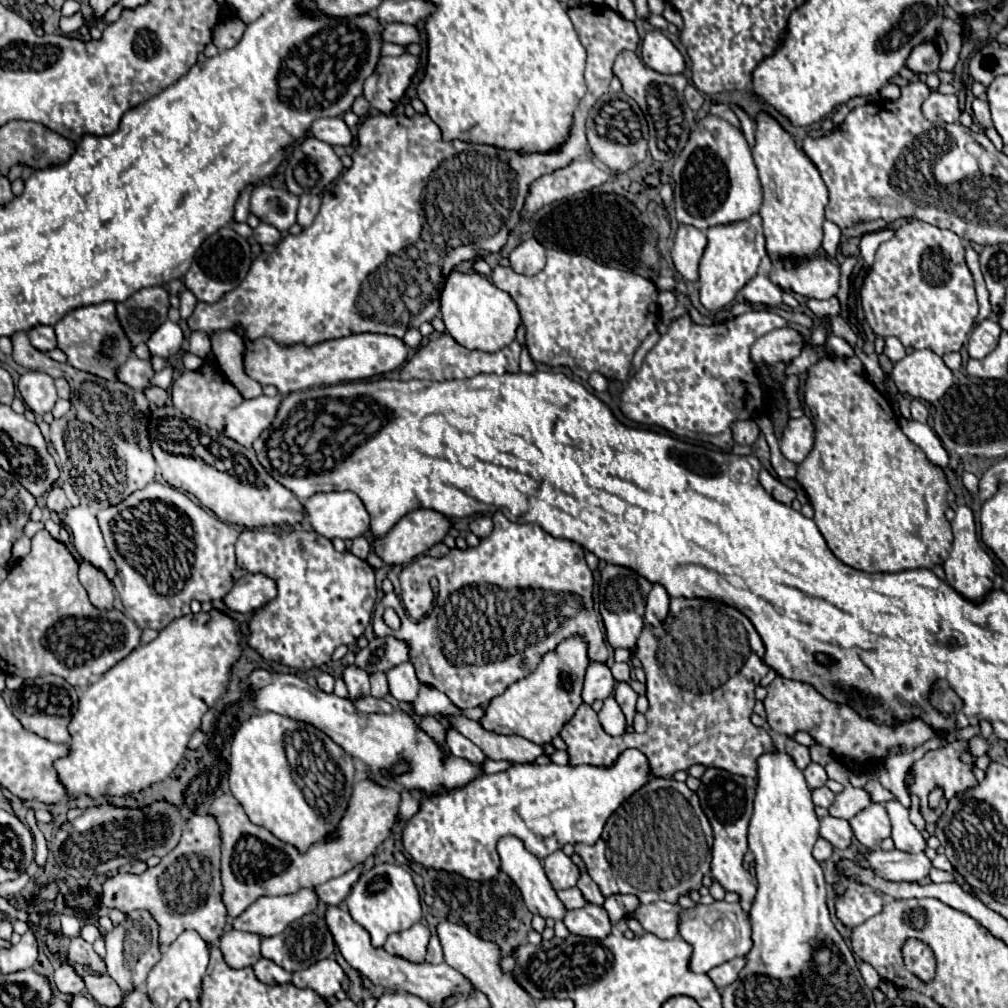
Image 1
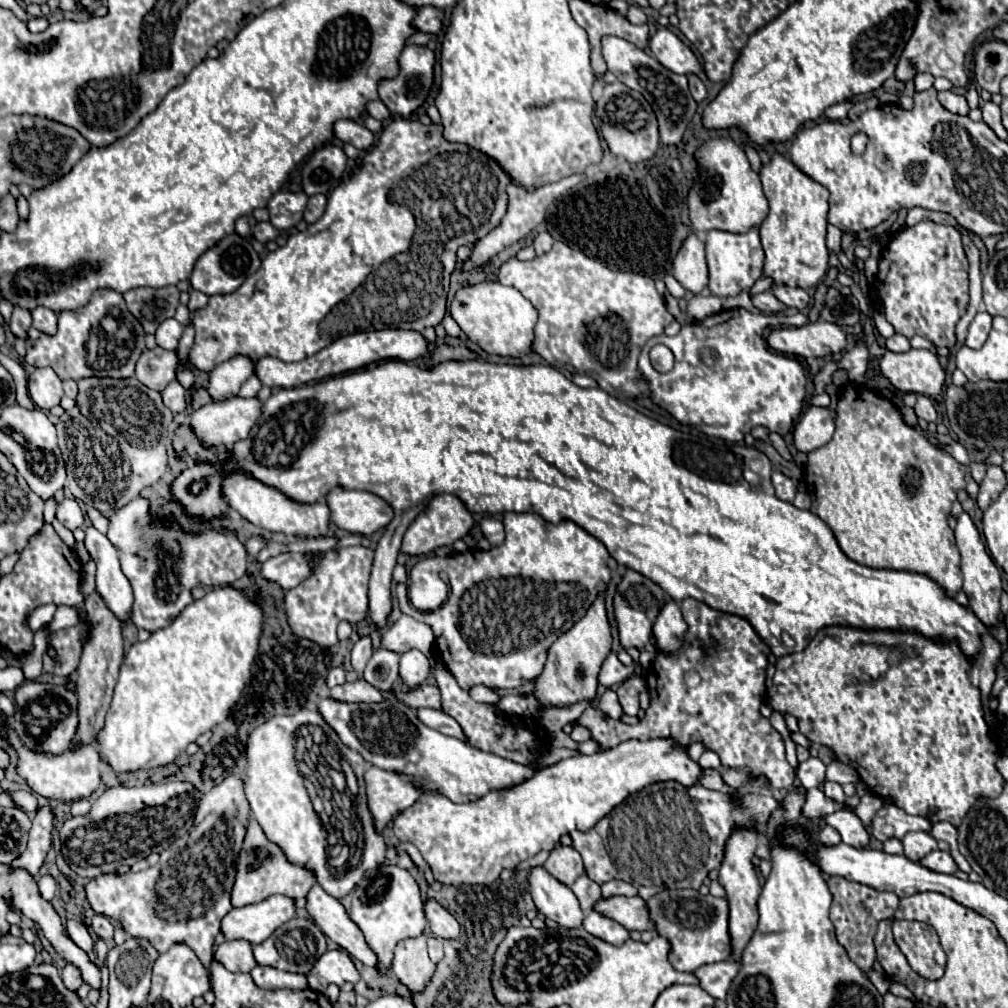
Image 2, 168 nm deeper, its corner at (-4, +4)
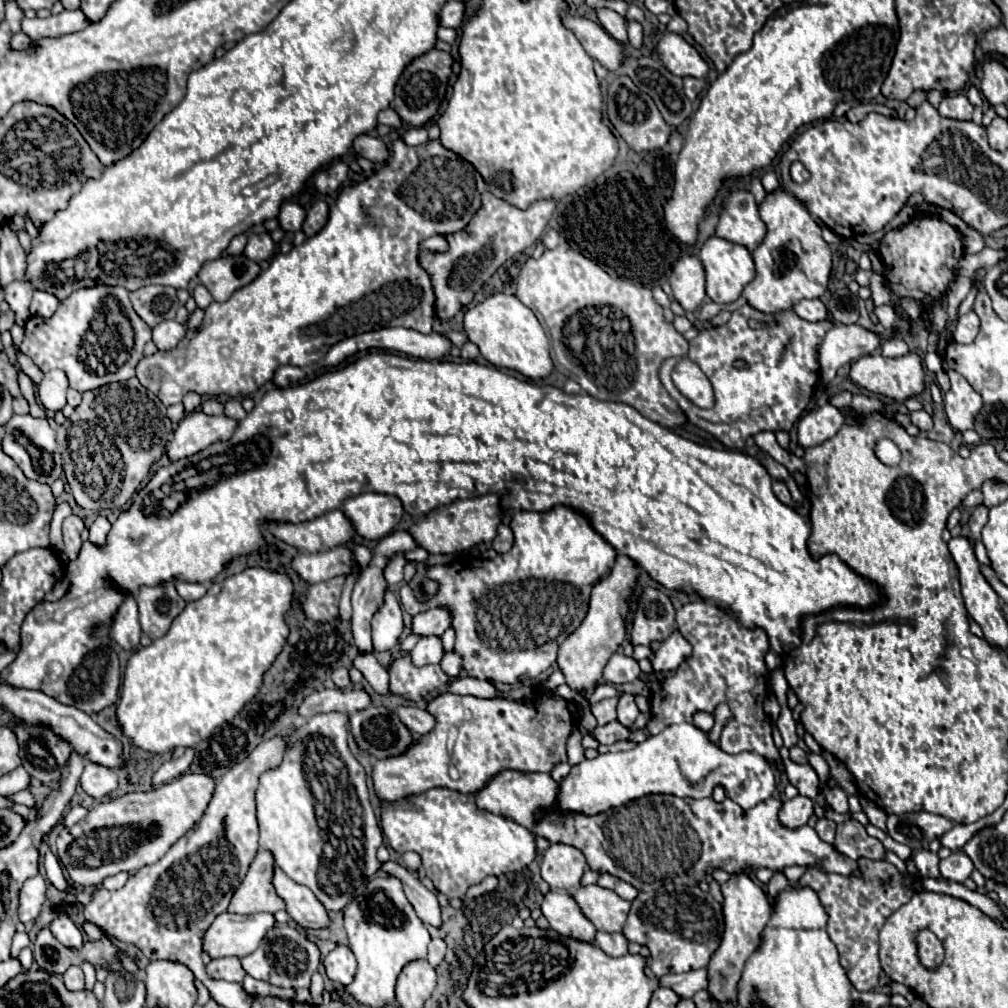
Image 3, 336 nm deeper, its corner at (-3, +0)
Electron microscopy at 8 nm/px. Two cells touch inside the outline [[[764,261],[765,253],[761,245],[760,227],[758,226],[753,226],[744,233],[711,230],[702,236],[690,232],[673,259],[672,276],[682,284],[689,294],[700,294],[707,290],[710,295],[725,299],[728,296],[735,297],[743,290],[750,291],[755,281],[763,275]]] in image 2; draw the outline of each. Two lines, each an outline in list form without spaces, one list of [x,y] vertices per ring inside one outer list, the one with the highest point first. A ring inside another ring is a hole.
[[[753,226],[744,233],[711,230],[703,239],[708,266],[707,292],[725,299],[735,297],[743,290],[750,291],[755,281],[763,275],[765,253],[761,245],[760,227]]]
[[[690,232],[673,259],[672,276],[689,294],[700,294],[708,287],[708,266],[703,236]]]

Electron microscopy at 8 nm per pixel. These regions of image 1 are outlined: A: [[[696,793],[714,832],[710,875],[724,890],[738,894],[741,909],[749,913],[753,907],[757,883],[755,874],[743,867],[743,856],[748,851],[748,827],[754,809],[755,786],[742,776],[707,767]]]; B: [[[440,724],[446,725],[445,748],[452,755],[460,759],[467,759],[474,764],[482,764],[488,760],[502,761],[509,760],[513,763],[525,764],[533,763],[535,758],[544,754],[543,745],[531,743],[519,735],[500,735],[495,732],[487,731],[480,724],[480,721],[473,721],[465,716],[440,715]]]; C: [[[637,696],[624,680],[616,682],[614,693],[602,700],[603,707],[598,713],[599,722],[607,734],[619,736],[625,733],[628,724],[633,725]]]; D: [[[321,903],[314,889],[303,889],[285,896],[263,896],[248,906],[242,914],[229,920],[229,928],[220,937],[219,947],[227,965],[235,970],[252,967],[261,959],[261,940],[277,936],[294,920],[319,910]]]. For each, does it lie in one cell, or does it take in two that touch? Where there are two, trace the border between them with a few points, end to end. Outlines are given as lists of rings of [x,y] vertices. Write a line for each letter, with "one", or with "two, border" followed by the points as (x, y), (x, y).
A: one
B: two, border (449, 730), (451, 728), (456, 729), (470, 739), (486, 758)
C: two, border (613, 694), (620, 709), (627, 724)
D: two, border (229, 928), (253, 932), (261, 939)

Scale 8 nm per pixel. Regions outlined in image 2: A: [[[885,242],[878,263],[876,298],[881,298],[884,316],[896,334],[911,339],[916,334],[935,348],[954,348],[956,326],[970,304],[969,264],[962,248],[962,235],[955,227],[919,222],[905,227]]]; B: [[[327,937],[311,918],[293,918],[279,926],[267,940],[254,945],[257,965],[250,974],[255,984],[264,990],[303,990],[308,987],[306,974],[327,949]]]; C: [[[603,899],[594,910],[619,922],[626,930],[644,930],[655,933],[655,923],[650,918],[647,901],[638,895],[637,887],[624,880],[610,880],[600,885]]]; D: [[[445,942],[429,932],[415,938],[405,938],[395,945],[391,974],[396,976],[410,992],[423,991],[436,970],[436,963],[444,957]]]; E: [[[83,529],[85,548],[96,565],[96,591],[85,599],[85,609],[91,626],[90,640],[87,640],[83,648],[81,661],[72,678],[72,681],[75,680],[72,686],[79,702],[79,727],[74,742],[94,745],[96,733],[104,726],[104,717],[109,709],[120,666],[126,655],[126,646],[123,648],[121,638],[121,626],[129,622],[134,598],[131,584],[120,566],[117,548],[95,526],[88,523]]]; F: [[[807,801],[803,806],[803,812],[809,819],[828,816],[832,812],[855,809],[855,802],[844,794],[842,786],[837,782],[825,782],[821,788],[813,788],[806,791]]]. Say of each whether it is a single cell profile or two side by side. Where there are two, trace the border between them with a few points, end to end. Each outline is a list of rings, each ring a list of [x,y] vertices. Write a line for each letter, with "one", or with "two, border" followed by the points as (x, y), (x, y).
A: one
B: two, border (257, 965), (273, 965), (280, 969), (305, 975)
C: two, border (637, 895), (613, 895), (603, 898)
D: two, border (429, 934), (426, 940), (427, 955), (435, 963)
E: two, border (95, 591), (108, 609), (119, 620), (124, 622)
F: two, border (821, 788), (829, 798), (841, 800), (849, 807)

